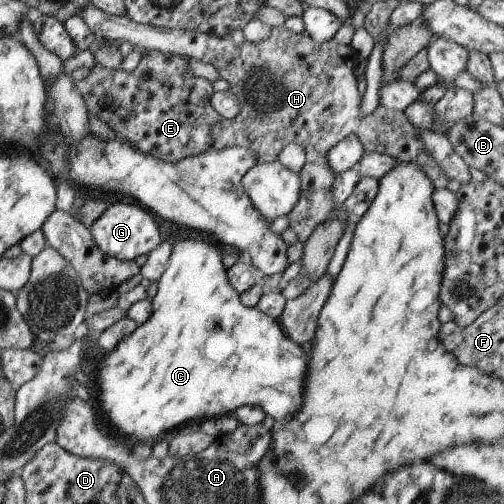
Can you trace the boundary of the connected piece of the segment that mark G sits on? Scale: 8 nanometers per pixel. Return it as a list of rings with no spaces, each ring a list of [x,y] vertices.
[[[111,200],[111,206],[106,208],[90,226],[90,233],[104,255],[118,258],[122,261],[133,261],[133,258],[151,252],[159,243],[159,230],[155,220],[147,210],[137,204]]]

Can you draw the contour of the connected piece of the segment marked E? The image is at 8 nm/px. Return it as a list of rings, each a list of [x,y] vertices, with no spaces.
[[[146,50],[131,72],[97,64],[90,69],[88,79],[74,81],[74,84],[83,96],[89,114],[107,114],[107,120],[111,116],[109,128],[116,138],[127,140],[139,152],[163,162],[177,162],[211,147],[211,126],[222,119],[209,104],[210,80],[193,76],[187,63],[188,60],[179,56]]]

